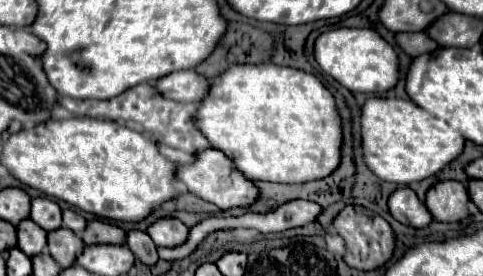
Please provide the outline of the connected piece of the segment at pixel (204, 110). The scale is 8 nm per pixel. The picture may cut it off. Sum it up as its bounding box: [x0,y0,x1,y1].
[193,63,341,183]

